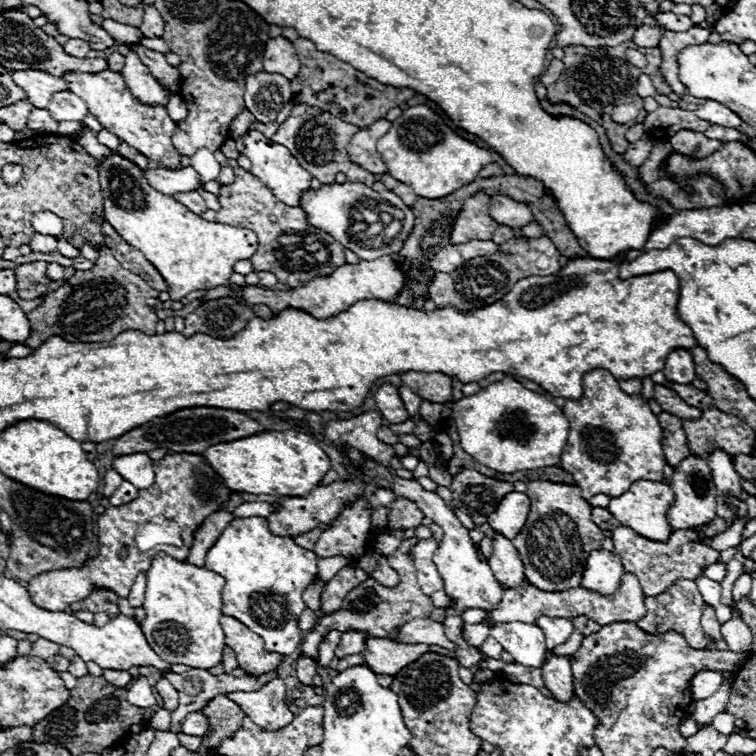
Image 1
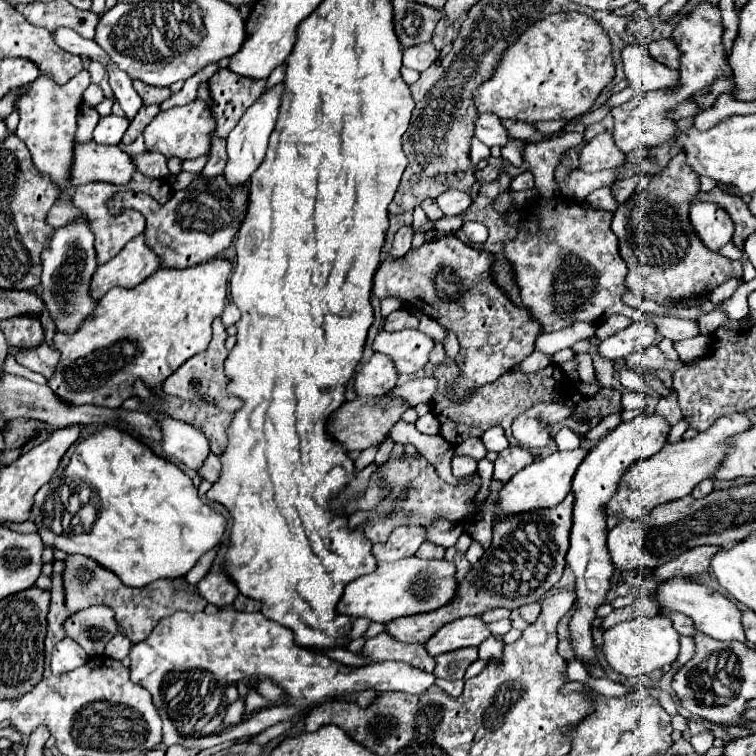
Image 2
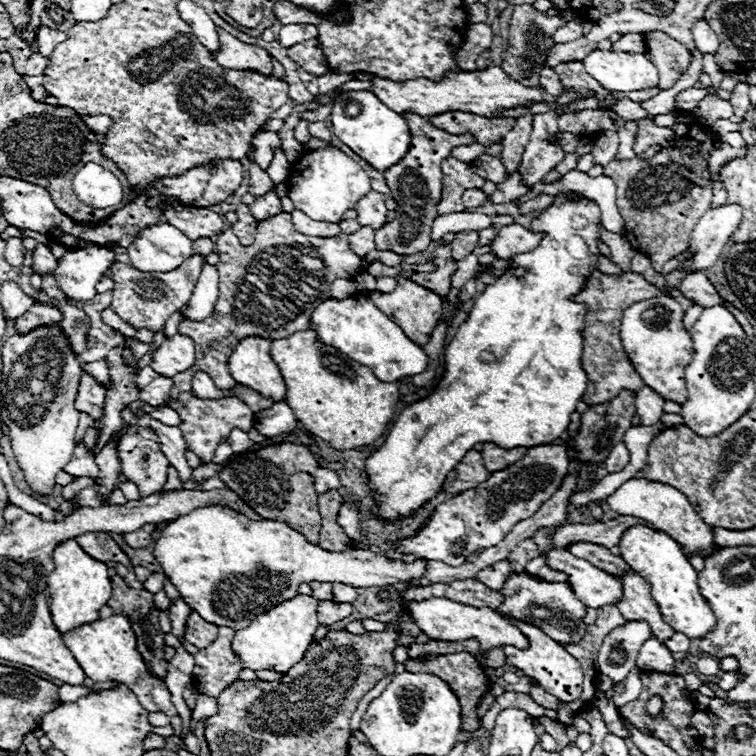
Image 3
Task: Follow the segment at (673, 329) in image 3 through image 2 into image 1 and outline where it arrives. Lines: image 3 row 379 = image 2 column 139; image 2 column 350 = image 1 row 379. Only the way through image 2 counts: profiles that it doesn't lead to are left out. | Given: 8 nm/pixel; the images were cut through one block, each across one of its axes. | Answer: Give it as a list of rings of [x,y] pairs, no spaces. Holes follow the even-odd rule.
[[[674,350],[666,358],[664,366],[664,376],[672,384],[690,384],[696,378],[694,370],[694,360],[688,350]]]

